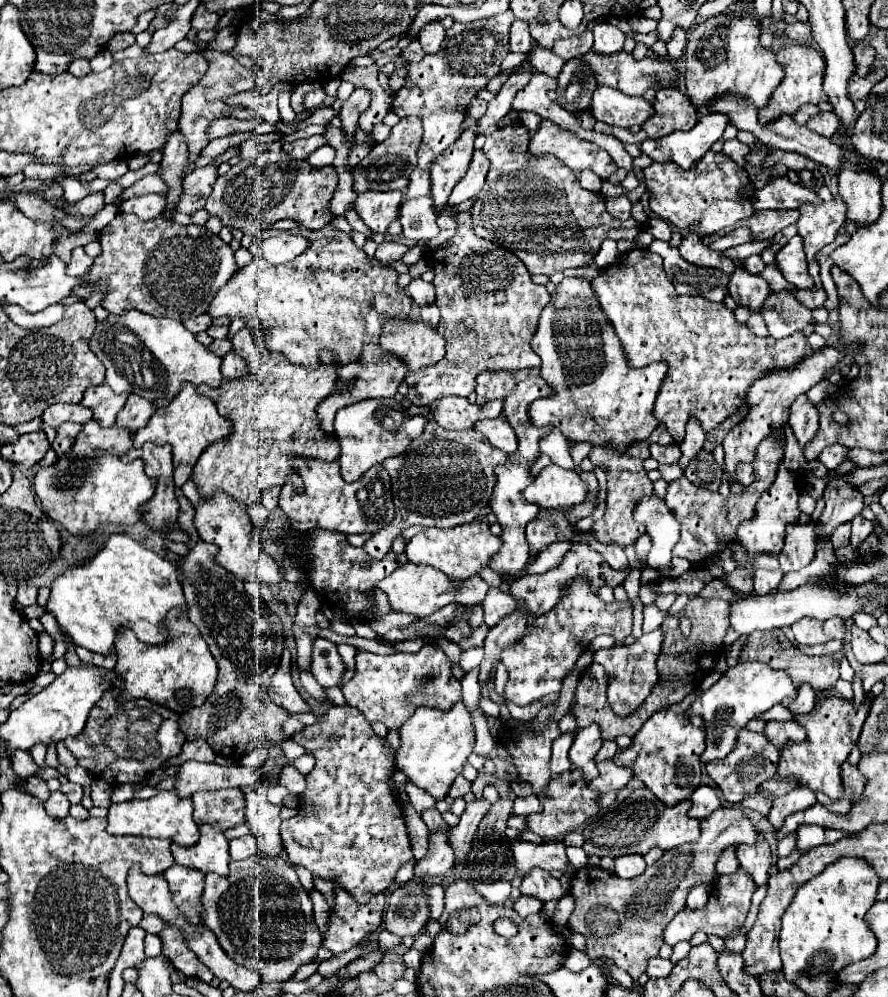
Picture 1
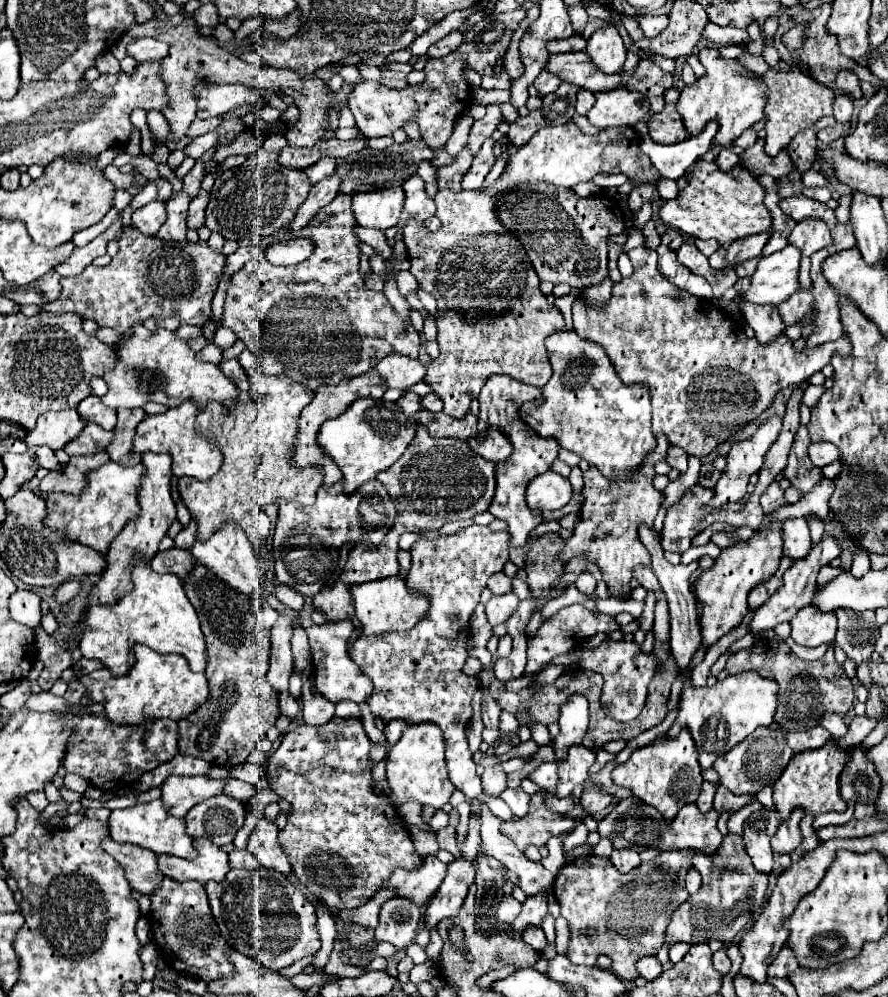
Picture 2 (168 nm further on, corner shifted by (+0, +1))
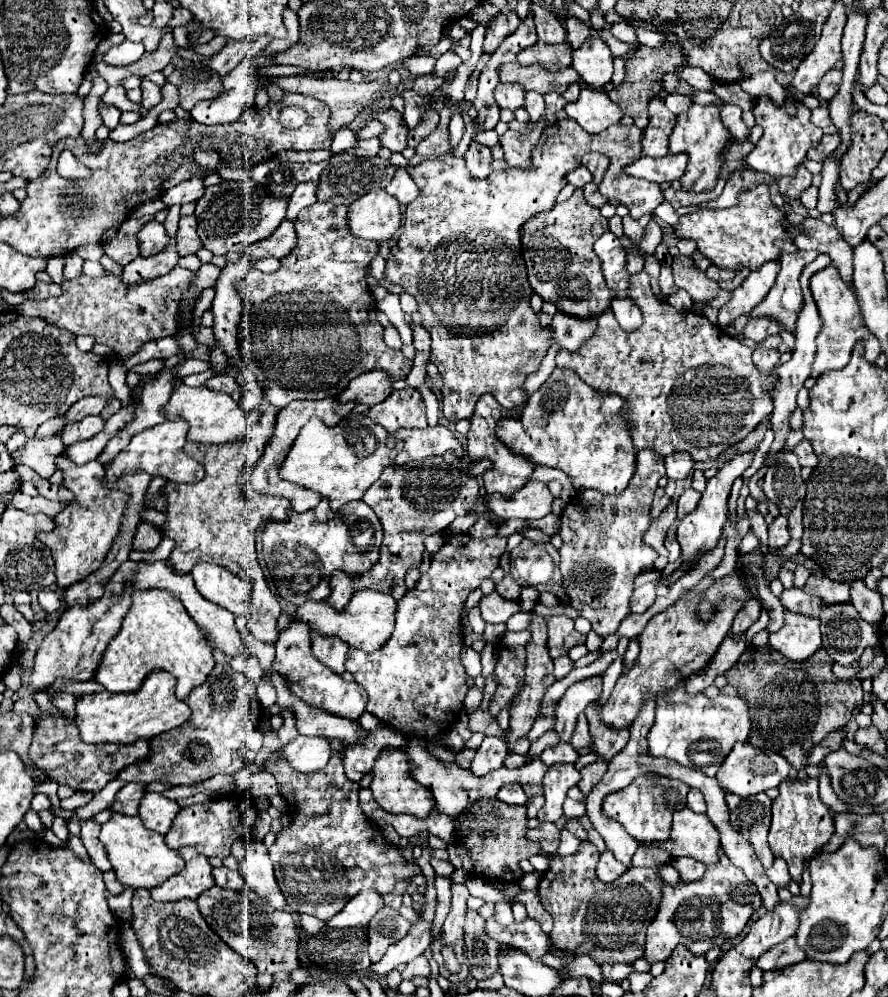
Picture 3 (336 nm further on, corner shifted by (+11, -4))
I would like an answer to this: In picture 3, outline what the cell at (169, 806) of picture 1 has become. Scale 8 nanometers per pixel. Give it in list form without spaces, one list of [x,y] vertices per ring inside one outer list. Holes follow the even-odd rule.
[[[114,813],[110,821],[102,825],[100,841],[104,843],[116,879],[130,889],[154,889],[164,883],[168,877],[176,875],[184,867],[184,859],[180,859],[178,851],[166,847],[164,837],[144,827],[140,817],[128,817]]]

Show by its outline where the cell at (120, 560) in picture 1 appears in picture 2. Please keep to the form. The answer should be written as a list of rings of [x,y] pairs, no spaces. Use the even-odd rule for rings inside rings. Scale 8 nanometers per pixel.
[[[137,556],[131,570],[133,590],[123,594],[113,604],[93,604],[83,612],[85,632],[79,642],[79,650],[85,658],[97,658],[115,676],[125,674],[135,662],[133,642],[141,642],[155,652],[167,654],[177,652],[189,660],[195,672],[205,670],[205,638],[199,628],[199,618],[191,606],[187,594],[183,594],[183,584],[175,574],[157,574],[151,570],[145,558]]]

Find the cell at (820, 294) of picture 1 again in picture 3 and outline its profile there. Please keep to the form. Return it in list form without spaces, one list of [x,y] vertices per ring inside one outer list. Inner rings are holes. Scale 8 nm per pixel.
[[[748,319],[746,327],[744,327],[744,337],[758,341],[758,343],[770,335],[776,335],[776,333],[780,333],[776,323],[768,323],[766,319]]]

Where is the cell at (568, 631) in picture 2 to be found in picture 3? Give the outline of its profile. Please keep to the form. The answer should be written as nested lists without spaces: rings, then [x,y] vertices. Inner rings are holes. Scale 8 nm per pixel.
[[[564,615],[548,617],[546,625],[548,625],[548,651],[552,659],[568,655],[568,651],[580,643],[580,633],[576,633],[574,621],[570,617]]]

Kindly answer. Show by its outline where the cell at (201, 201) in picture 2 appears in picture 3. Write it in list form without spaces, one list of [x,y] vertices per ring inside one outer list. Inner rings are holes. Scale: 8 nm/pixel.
[[[182,217],[180,219],[180,229],[176,235],[176,251],[180,257],[192,255],[198,249],[202,249],[202,241],[196,233],[196,219],[194,217]]]

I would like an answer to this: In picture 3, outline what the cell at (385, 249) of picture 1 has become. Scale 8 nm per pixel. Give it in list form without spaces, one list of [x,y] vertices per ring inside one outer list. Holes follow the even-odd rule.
[[[386,327],[384,329],[384,341],[390,349],[402,349],[402,341],[400,341],[400,335],[398,335],[398,329],[396,327]]]

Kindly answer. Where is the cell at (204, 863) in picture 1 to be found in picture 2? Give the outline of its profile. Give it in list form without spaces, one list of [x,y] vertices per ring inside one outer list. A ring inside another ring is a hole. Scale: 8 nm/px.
[[[195,838],[195,850],[199,852],[195,860],[185,860],[169,854],[159,856],[157,858],[159,870],[165,876],[175,878],[179,882],[185,882],[185,880],[197,880],[201,884],[209,880],[223,882],[225,874],[229,872],[227,852],[223,852],[209,838]]]

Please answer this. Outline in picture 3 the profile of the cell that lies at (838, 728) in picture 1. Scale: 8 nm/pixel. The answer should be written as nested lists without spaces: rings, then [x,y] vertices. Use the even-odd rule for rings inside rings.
[[[786,779],[784,783],[780,783],[778,789],[780,795],[772,803],[772,827],[768,843],[772,853],[788,863],[792,881],[800,885],[804,863],[830,841],[834,833],[834,819],[830,815],[830,809],[822,803],[818,795],[818,779],[808,779],[808,781]]]

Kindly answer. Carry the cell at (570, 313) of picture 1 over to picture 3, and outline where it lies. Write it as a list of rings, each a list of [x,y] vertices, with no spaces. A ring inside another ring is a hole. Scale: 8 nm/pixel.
[[[556,367],[550,379],[528,399],[520,419],[506,417],[506,423],[502,419],[496,425],[496,437],[520,457],[536,465],[564,471],[576,491],[594,489],[604,495],[618,495],[628,487],[632,471],[636,471],[636,449],[632,445],[632,437],[624,423],[620,423],[620,419],[610,419],[612,415],[616,415],[616,411],[620,411],[620,403],[624,403],[624,399],[620,401],[618,395],[604,395],[604,399],[600,399],[600,395],[596,395],[582,379],[576,379],[572,371]]]

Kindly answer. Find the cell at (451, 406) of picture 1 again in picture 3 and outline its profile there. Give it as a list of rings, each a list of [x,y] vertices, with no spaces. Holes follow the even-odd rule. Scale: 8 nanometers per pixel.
[[[444,425],[426,429],[404,429],[398,431],[394,439],[402,445],[402,451],[394,457],[392,465],[406,465],[410,461],[420,461],[432,455],[444,455],[446,451],[454,451],[456,457],[462,457],[460,441]]]

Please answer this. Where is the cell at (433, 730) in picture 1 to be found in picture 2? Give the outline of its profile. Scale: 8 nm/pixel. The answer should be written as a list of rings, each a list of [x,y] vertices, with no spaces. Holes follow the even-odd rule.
[[[431,722],[407,724],[403,736],[391,748],[391,754],[387,758],[387,782],[391,786],[395,804],[413,798],[423,806],[441,808],[449,802],[455,786],[451,786],[451,778],[447,774],[445,750],[447,750],[447,742],[439,726]]]

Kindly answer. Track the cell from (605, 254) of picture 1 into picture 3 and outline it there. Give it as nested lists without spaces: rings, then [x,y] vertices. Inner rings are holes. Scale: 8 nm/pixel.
[[[608,231],[596,243],[594,251],[602,261],[602,273],[606,277],[608,287],[616,291],[624,291],[630,287],[630,275],[626,271],[626,251],[620,247],[618,237]]]

